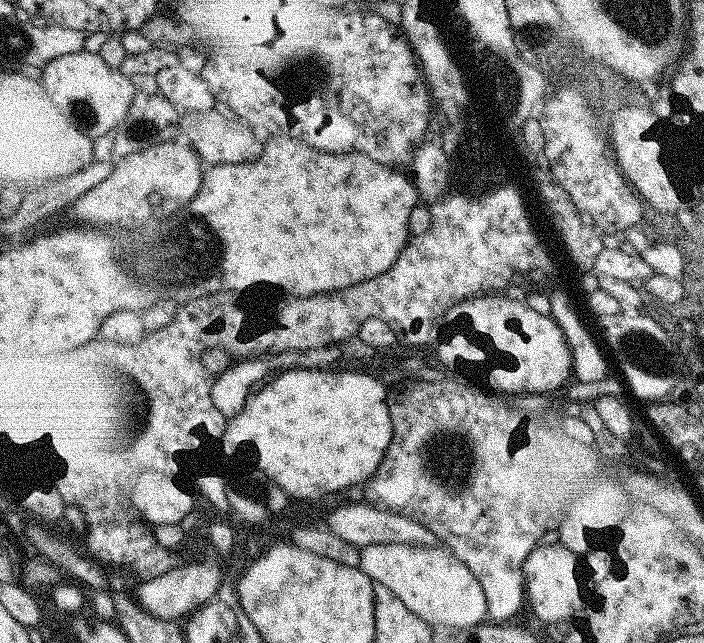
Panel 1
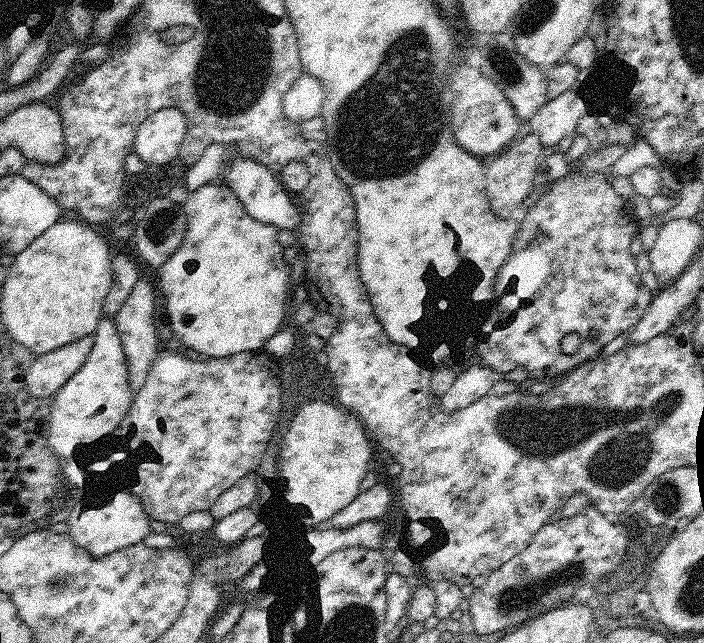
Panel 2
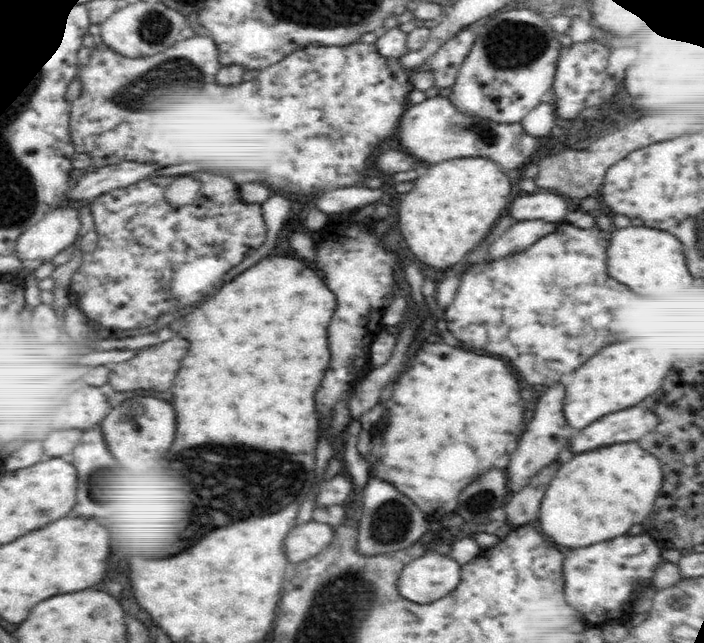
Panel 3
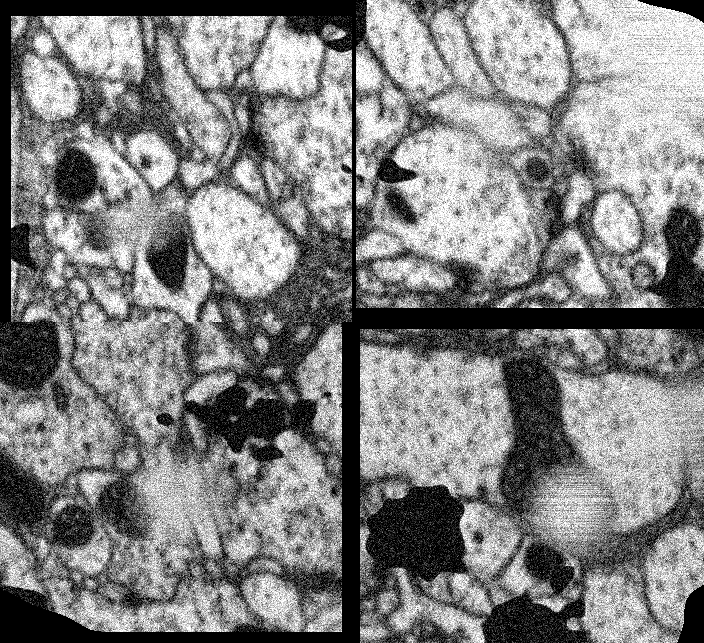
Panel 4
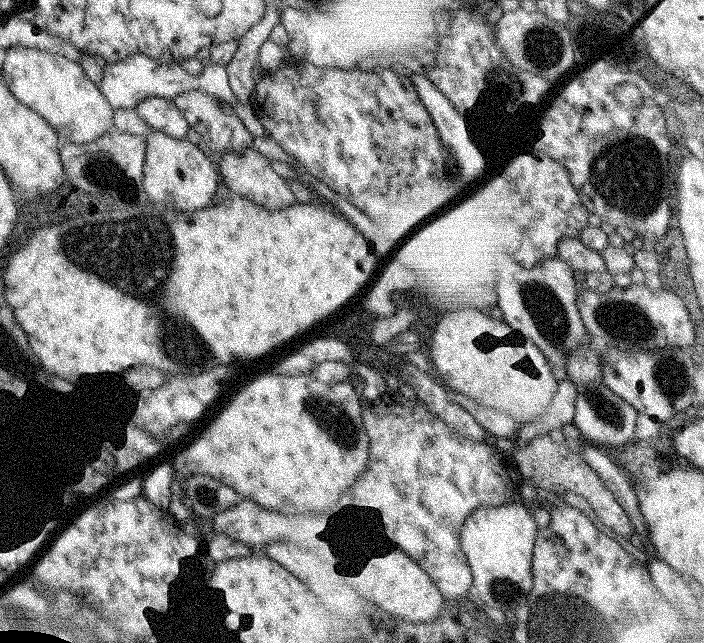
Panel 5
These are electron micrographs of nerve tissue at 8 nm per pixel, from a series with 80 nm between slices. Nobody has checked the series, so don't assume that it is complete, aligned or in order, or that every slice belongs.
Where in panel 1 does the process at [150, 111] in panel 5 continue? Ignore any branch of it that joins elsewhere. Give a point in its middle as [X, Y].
[184, 89]

